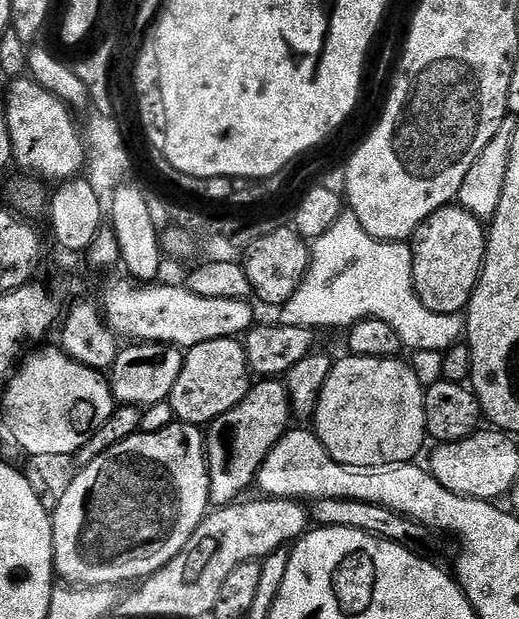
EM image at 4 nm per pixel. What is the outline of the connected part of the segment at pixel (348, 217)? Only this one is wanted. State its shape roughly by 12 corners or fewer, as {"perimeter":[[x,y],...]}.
{"perimeter":[[345,212],[309,246],[282,325],[385,320],[410,351],[445,352],[458,314],[425,308],[412,247]]}

